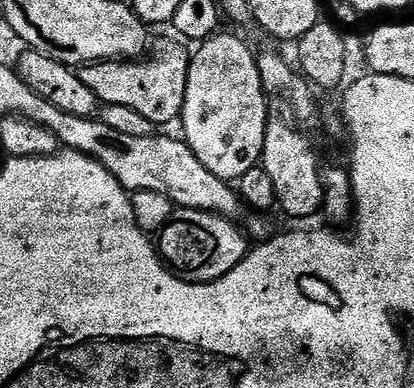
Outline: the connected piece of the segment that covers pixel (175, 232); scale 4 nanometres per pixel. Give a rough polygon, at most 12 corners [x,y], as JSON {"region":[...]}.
{"region":[[175,212],[156,248],[191,285],[228,275],[246,258],[235,222]]}

